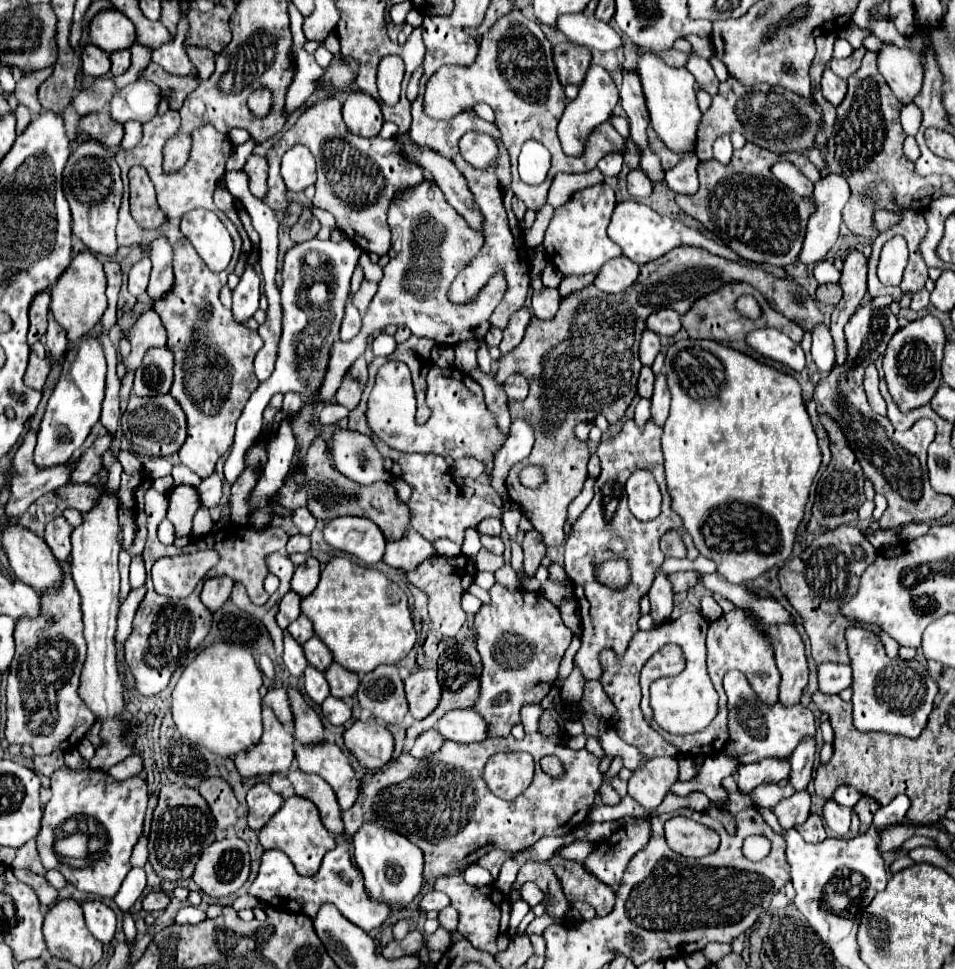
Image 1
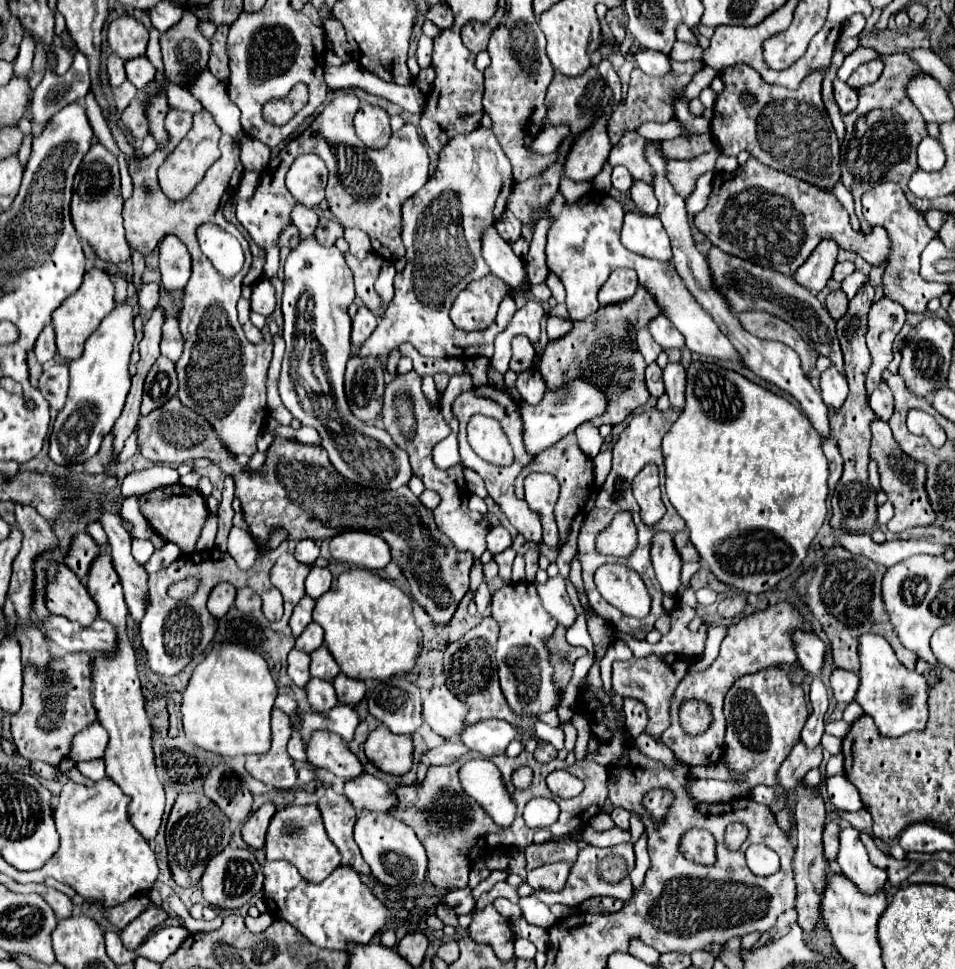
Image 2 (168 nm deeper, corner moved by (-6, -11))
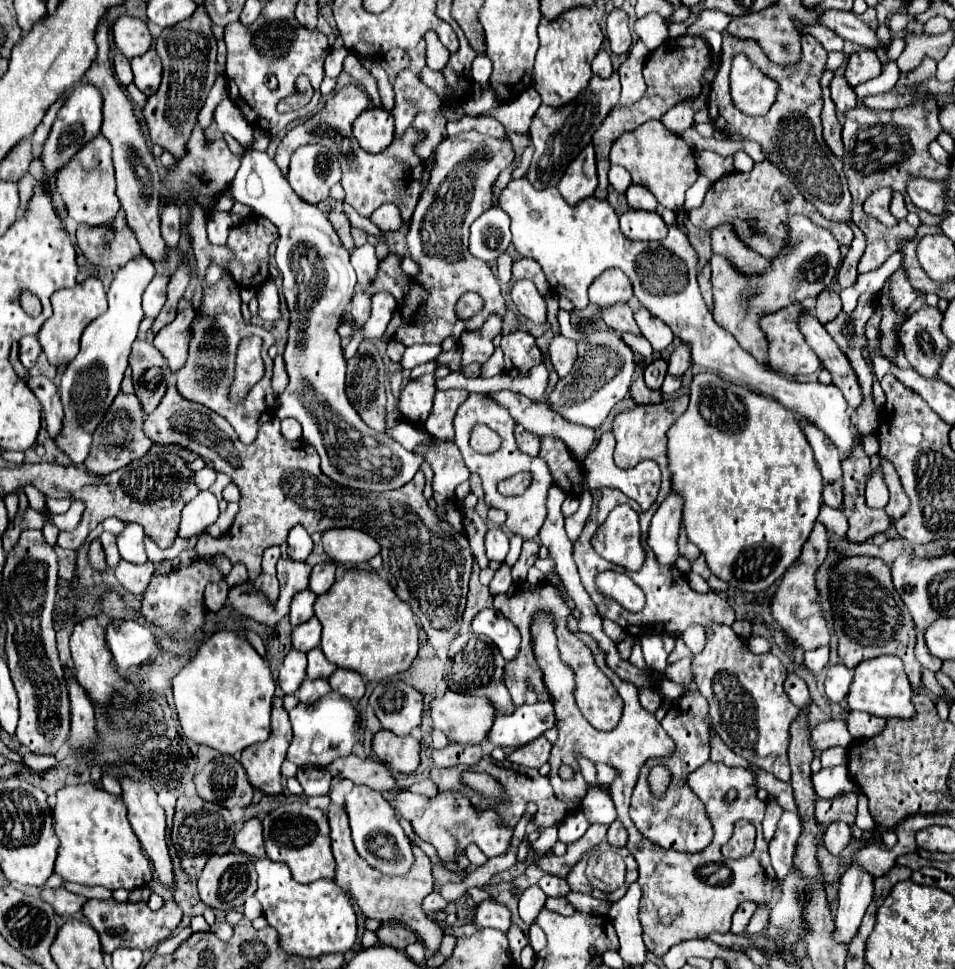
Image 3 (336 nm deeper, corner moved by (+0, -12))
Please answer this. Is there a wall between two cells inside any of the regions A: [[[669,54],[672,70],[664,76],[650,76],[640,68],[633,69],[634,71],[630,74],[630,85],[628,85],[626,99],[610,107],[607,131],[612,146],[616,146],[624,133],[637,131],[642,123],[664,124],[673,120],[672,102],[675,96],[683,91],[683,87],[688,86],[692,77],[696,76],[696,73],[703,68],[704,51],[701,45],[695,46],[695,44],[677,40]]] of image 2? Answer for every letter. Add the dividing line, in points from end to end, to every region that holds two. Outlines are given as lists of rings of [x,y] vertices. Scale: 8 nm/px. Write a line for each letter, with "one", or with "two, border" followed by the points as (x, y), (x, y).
A: two, border (671, 60), (695, 59), (702, 62)

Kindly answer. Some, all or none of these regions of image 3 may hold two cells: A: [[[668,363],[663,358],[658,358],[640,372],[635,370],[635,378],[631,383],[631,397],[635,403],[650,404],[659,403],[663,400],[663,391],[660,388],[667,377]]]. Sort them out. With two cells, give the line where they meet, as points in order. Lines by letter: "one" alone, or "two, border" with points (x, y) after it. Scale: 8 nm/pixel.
A: two, border (643, 372), (644, 382), (652, 389), (660, 389)

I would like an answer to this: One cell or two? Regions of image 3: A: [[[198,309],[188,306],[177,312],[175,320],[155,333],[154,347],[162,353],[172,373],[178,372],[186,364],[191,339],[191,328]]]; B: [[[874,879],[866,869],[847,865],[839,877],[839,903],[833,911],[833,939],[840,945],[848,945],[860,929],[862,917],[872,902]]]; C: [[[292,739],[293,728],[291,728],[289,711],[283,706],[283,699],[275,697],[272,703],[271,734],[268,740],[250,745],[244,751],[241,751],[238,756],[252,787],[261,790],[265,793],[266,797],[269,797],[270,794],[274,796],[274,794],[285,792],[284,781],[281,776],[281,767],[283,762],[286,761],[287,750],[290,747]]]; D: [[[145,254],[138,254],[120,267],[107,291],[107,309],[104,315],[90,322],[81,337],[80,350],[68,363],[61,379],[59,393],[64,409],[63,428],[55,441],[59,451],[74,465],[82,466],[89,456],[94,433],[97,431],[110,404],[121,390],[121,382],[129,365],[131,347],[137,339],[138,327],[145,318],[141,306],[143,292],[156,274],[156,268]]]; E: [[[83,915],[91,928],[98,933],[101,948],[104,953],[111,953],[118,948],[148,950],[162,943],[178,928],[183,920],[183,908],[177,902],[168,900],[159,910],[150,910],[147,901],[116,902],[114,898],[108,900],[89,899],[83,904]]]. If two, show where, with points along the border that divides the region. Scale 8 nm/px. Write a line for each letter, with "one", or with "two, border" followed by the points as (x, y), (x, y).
A: one
B: one
C: one
D: one
E: one

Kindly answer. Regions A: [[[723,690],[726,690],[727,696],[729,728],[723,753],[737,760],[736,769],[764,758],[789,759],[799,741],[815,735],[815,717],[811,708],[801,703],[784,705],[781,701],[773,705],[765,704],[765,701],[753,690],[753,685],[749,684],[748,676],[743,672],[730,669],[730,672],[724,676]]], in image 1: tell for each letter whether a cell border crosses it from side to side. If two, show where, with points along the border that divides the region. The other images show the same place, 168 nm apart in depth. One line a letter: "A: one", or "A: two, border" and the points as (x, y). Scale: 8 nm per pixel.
A: one

